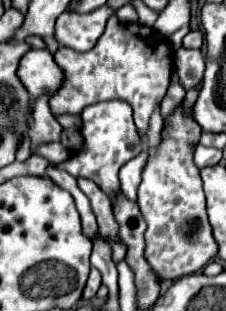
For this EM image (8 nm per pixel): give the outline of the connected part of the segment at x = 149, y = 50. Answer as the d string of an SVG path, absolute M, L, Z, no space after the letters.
M114 17L106 25L106 31L98 39L96 47L84 53L70 47L60 47L54 53L54 59L64 69L66 81L48 101L52 115L80 115L88 105L108 99L124 99L134 109L138 131L146 135L148 119L170 85L174 51L172 45L156 31L142 25L124 25L118 21L118 17Z

